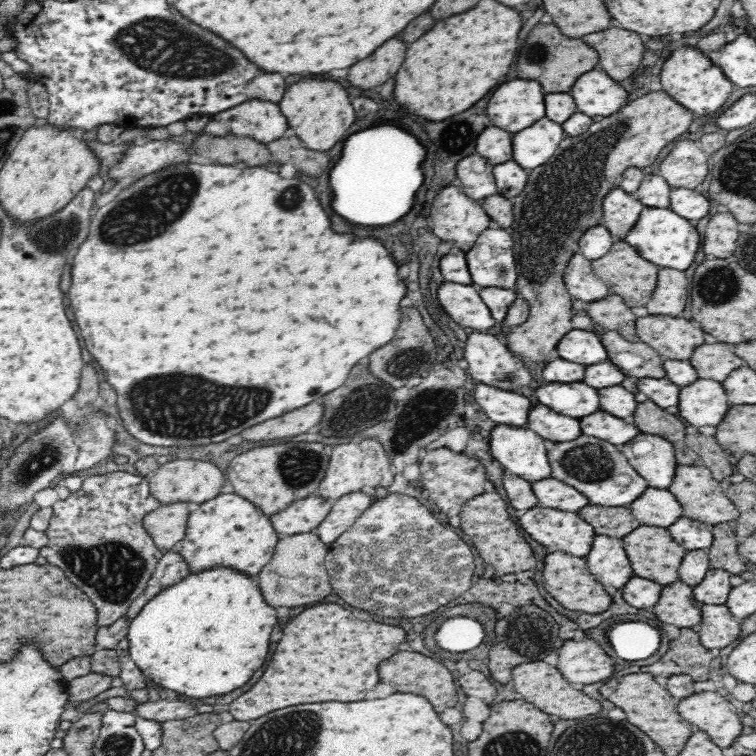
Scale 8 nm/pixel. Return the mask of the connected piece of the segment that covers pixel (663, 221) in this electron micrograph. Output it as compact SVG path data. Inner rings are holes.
M644 207L635 226L622 238L638 250L640 257L658 264L662 268L686 270L692 264L696 250L700 246L700 236L695 223L678 216L669 208Z

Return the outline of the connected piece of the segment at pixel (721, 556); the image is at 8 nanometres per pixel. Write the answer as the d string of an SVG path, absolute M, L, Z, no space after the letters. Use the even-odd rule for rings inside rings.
M724 522L712 525L711 531L713 542L708 552L710 567L728 571L732 575L744 572L746 565L738 562L738 556L736 556L739 538L735 530Z

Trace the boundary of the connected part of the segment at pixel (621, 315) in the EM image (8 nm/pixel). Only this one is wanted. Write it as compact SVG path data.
M606 296L594 302L588 302L588 308L584 308L584 312L600 326L608 328L608 330L616 330L620 332L626 340L638 340L636 338L636 328L634 328L634 320L636 316L632 314L632 310L622 302L620 296Z

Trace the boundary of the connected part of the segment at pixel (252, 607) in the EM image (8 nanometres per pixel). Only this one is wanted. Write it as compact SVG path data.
M214 567L189 574L178 584L165 588L156 598L150 599L128 626L127 655L144 673L147 682L142 689L129 691L131 699L137 703L146 703L149 700L149 689L153 687L171 696L184 695L192 699L226 695L243 687L252 674L264 666L270 648L270 632L278 620L276 610L264 602L255 579L232 568Z

